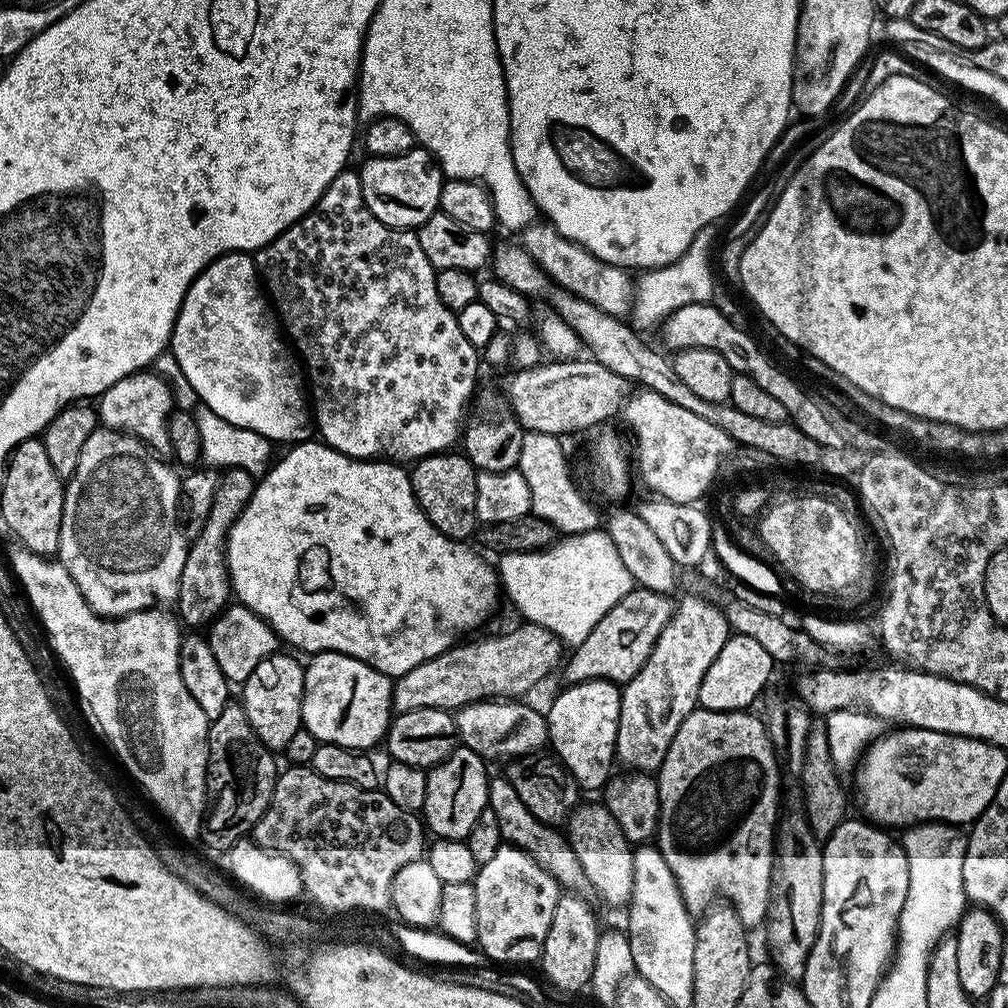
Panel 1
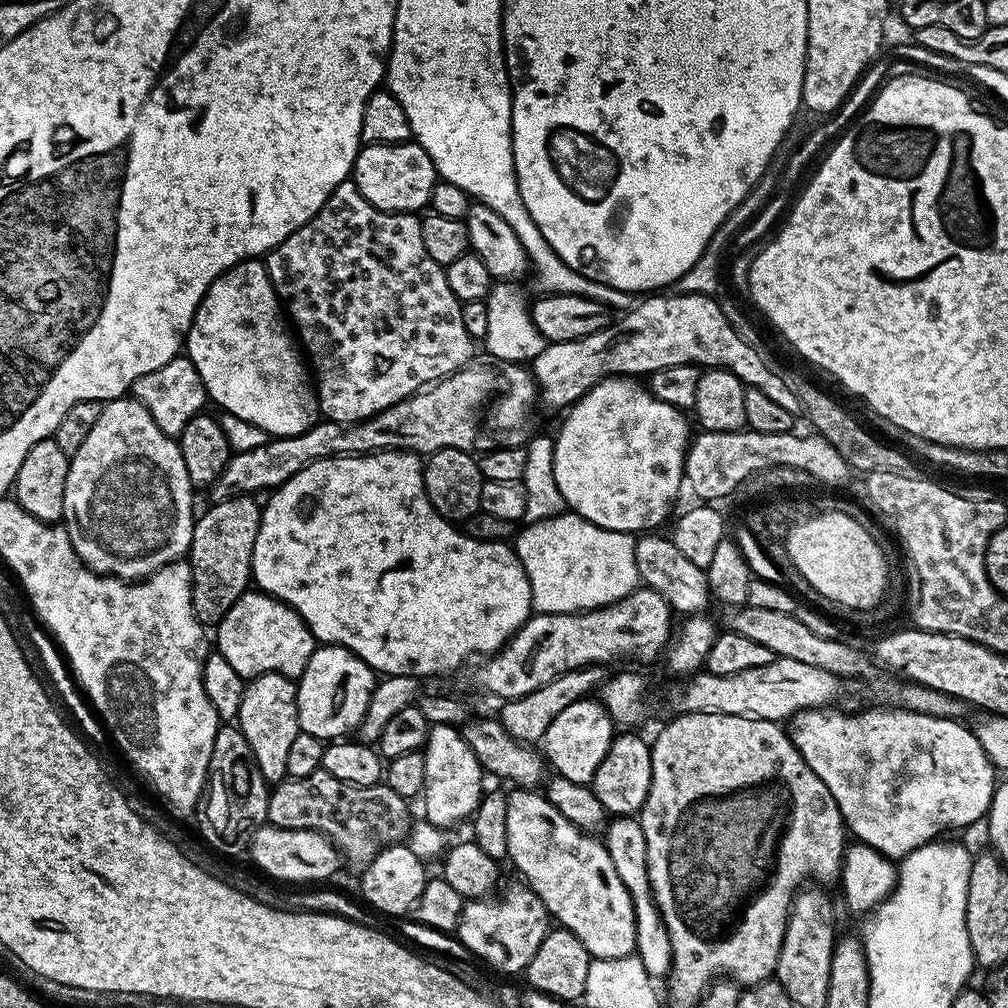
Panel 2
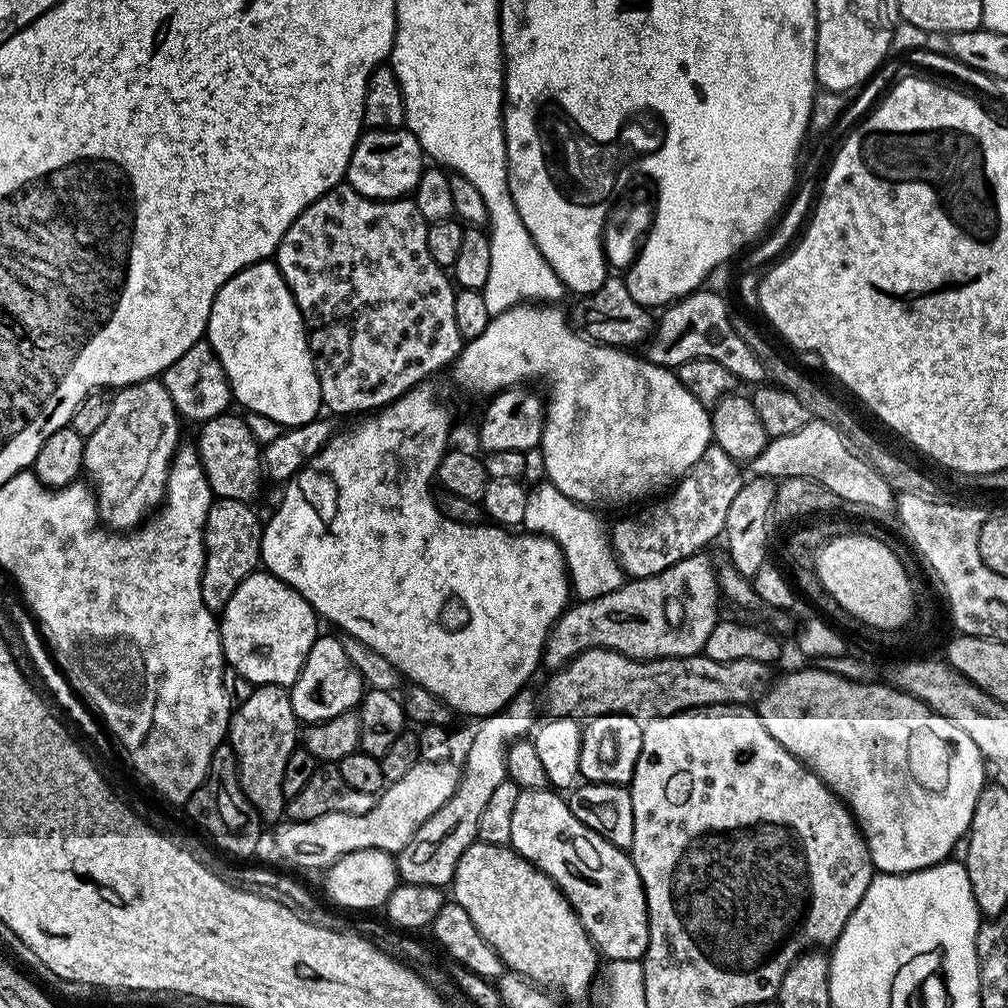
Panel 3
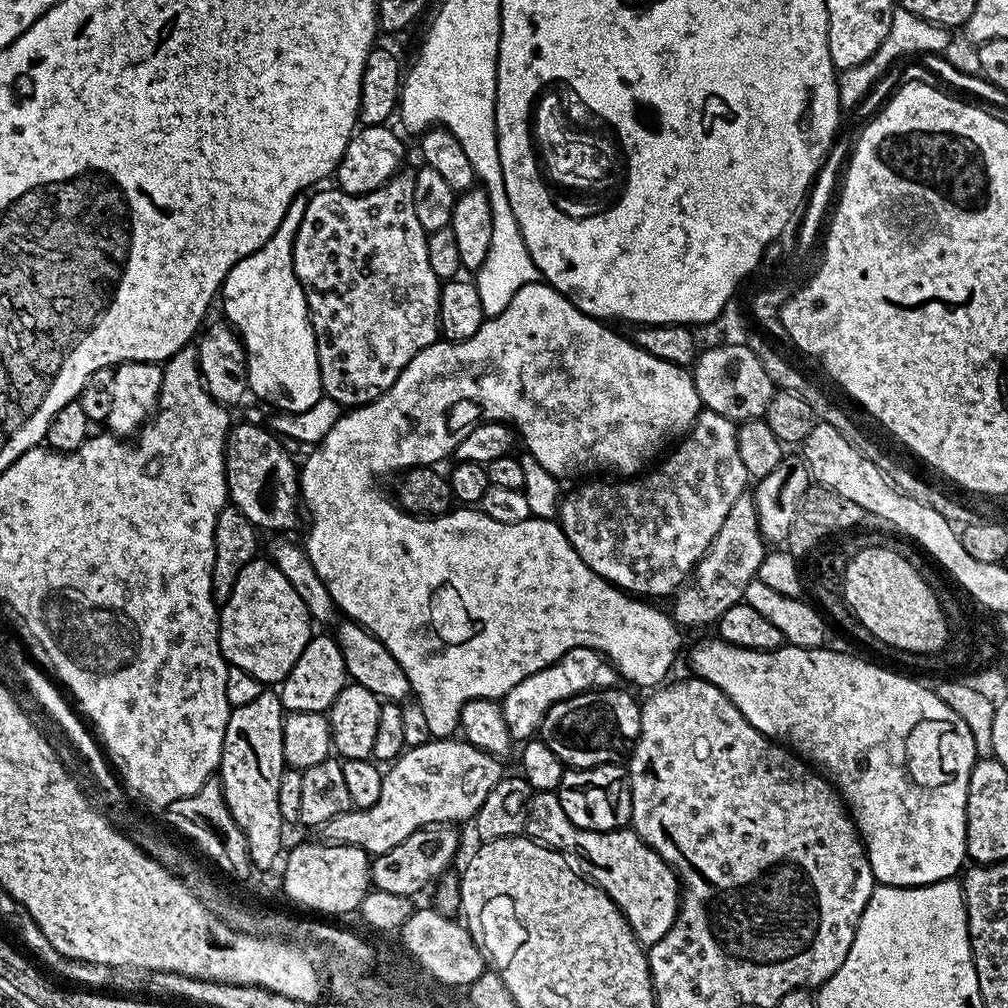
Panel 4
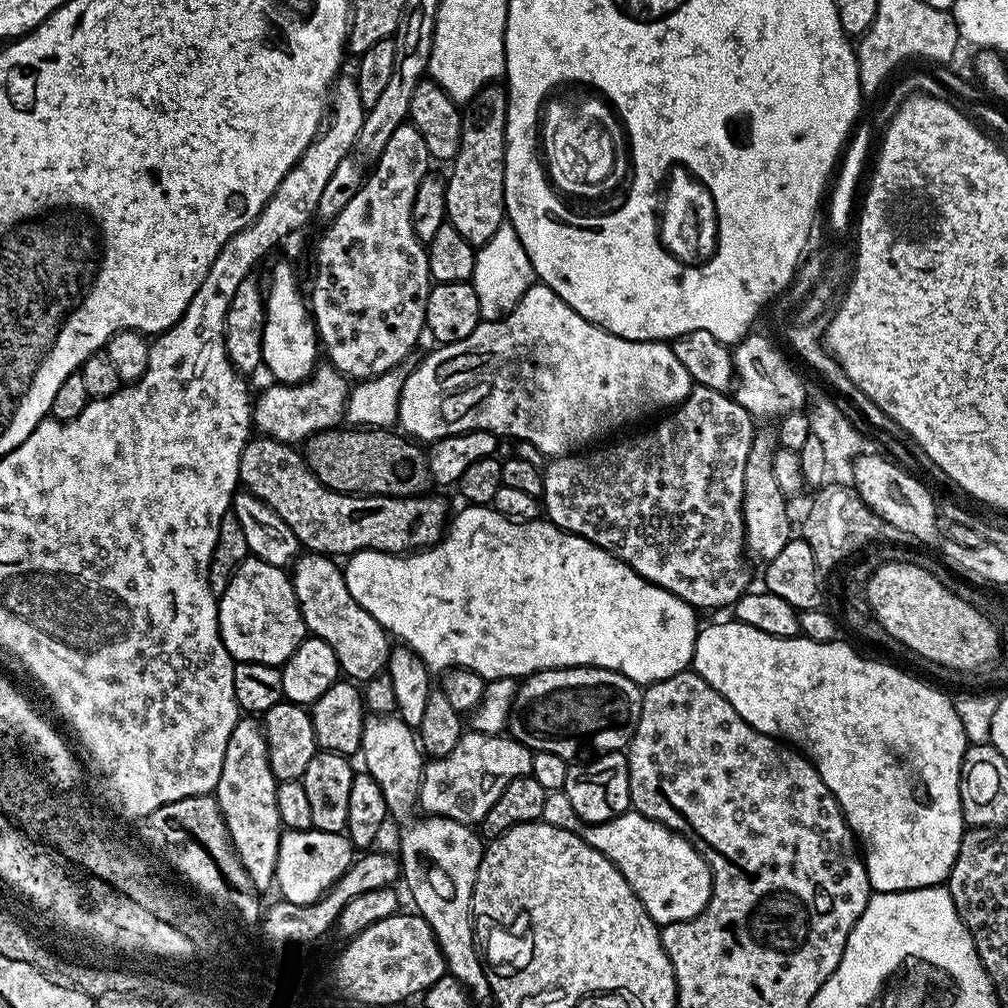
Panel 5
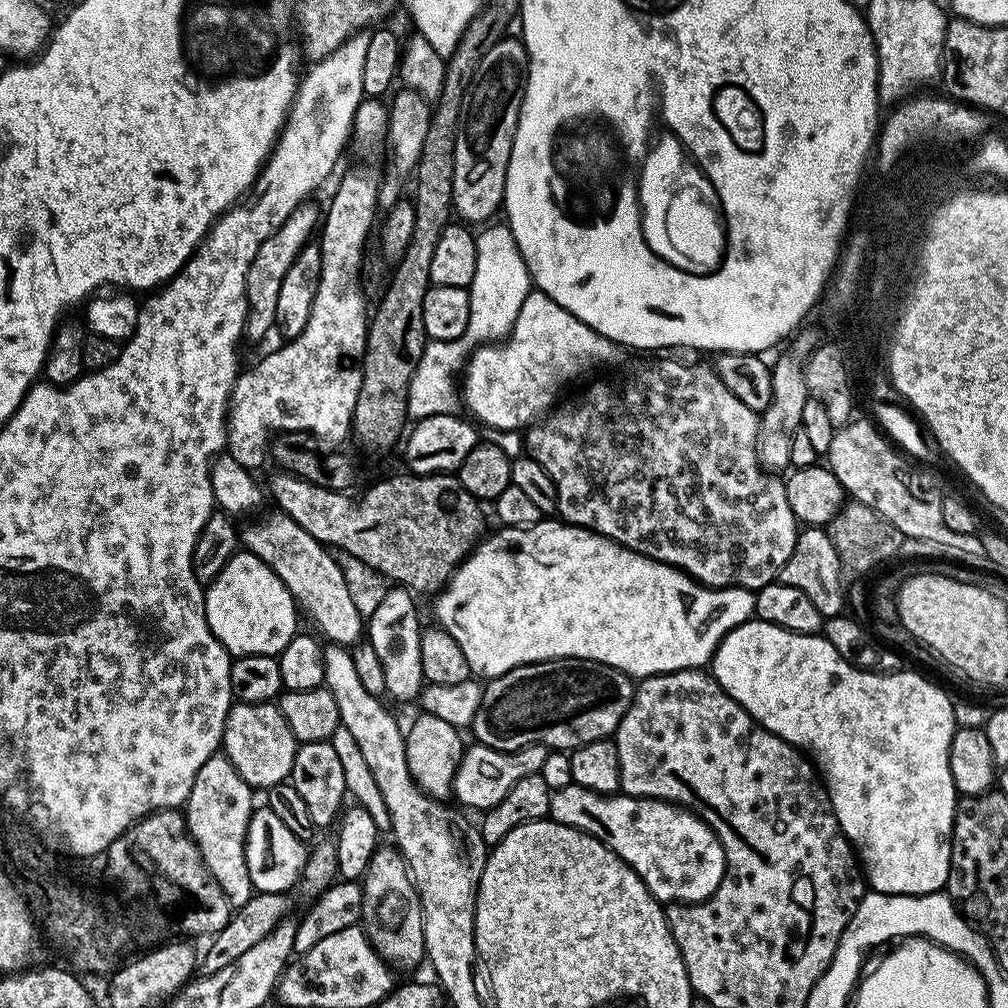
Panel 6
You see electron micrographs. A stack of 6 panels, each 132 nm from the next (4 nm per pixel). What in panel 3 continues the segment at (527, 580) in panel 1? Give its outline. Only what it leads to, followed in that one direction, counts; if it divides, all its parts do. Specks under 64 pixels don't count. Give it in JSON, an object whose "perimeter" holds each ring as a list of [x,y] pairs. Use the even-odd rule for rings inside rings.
{"perimeter":[[[547,482],[533,483],[526,498],[526,518],[523,527],[529,533],[549,536],[559,546],[568,566],[570,588],[580,600],[593,600],[602,594],[610,594],[626,583],[623,568],[616,563],[610,543],[610,532],[595,516],[591,507],[574,502]]]}

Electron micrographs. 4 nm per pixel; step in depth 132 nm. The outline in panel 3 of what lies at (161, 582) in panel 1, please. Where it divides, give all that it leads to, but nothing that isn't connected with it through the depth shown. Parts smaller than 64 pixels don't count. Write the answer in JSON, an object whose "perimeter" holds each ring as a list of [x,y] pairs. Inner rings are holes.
{"perimeter":[[[163,379],[127,384],[113,395],[106,422],[84,442],[84,472],[95,491],[103,527],[120,534],[135,530],[165,503],[168,471],[182,440],[180,424]]]}

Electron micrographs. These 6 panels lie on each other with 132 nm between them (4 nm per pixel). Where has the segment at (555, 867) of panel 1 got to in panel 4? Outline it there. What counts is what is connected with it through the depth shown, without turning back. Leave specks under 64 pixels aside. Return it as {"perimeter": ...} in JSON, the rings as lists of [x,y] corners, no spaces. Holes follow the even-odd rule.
{"perimeter":[[[538,792],[530,802],[524,831],[547,848],[555,848],[565,854],[581,852],[592,863],[586,871],[587,879],[620,907],[641,944],[651,946],[658,943],[676,921],[682,885],[672,871],[672,865],[666,863],[631,827],[615,828],[612,832],[591,832],[579,828],[566,818],[566,810],[562,810],[562,802],[555,792]]]}

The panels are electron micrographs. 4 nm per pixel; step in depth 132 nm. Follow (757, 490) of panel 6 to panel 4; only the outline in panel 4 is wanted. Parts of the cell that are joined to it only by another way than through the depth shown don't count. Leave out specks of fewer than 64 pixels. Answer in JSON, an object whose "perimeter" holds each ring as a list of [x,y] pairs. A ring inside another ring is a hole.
{"perimeter":[[[694,440],[694,442],[690,442],[690,444],[686,442],[686,446],[682,446],[682,450],[673,447],[671,451],[669,451],[669,456],[666,456],[667,455],[665,455],[651,470],[645,471],[643,474],[637,474],[631,478],[621,479],[619,481],[621,484],[607,484],[607,482],[604,481],[607,479],[604,478],[592,478],[600,480],[589,479],[587,482],[577,483],[580,485],[578,485],[569,496],[567,493],[567,495],[561,499],[558,509],[558,523],[560,528],[566,534],[570,546],[574,546],[574,550],[578,550],[578,558],[582,558],[582,562],[586,562],[586,566],[590,566],[590,570],[594,570],[594,574],[606,578],[614,587],[622,588],[625,592],[635,594],[640,598],[656,598],[652,596],[668,595],[668,597],[671,597],[673,594],[680,591],[685,581],[695,573],[696,564],[706,554],[706,550],[710,546],[712,539],[718,534],[718,530],[722,530],[722,522],[726,518],[726,514],[730,514],[730,506],[734,506],[734,502],[738,502],[738,498],[745,495],[747,488],[744,487],[746,487],[748,483],[750,484],[750,477],[746,466],[742,466],[742,454],[734,452],[732,448],[730,448],[730,456],[732,456],[732,458],[724,460],[724,456],[720,456],[720,452],[710,450],[710,446],[706,448],[706,442],[702,442],[702,444],[698,446],[696,440]]]}

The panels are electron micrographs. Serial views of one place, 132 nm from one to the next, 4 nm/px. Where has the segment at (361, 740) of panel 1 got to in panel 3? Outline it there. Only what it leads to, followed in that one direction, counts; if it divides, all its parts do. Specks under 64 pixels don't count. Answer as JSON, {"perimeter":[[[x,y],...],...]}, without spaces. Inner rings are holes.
{"perimeter":[[[324,634],[317,635],[314,646],[310,646],[310,654],[306,658],[298,678],[290,685],[294,714],[297,721],[303,722],[305,725],[317,724],[323,720],[334,718],[343,712],[353,711],[359,705],[360,698],[365,691],[365,680],[360,676],[358,670],[355,669],[354,663],[350,662],[350,658],[346,656],[340,638],[324,636]]]}

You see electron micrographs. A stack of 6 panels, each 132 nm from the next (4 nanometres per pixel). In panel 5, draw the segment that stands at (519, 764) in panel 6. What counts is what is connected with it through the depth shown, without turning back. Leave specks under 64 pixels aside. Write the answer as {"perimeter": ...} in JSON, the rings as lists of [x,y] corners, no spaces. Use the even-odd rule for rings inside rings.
{"perimeter":[[[465,731],[448,756],[438,756],[425,763],[424,777],[420,779],[419,807],[430,816],[445,816],[469,826],[479,825],[486,810],[498,802],[498,794],[502,794],[514,778],[531,773],[532,753],[531,748],[507,734],[487,736]]]}

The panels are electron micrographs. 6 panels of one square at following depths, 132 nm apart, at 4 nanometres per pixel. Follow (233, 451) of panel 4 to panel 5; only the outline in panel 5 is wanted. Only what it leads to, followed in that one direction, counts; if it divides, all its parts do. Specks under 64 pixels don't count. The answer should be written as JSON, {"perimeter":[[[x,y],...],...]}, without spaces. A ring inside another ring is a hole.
{"perimeter":[[[263,434],[249,439],[242,450],[240,484],[243,491],[256,495],[276,511],[307,551],[333,558],[347,558],[353,552],[369,550],[407,554],[431,548],[442,539],[450,523],[447,502],[433,494],[353,496],[333,492],[309,470],[293,445]]]}

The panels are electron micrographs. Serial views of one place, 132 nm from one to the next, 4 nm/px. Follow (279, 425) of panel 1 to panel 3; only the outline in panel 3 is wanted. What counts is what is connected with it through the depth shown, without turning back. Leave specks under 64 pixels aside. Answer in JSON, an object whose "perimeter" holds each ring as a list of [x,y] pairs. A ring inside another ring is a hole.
{"perimeter":[[[271,259],[246,266],[218,290],[210,310],[206,339],[218,362],[222,362],[222,370],[228,385],[232,387],[233,401],[237,405],[240,403],[244,410],[266,414],[266,418],[285,429],[297,428],[321,415],[320,383],[316,373],[316,357],[308,347],[308,328],[279,266]]]}

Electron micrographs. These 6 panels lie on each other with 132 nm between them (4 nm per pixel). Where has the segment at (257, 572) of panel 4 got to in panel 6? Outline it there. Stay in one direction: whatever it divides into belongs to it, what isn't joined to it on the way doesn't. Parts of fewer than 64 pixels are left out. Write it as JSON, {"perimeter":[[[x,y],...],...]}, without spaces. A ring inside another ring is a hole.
{"perimeter":[[[247,550],[234,553],[230,562],[222,566],[222,574],[204,588],[204,609],[214,638],[218,638],[233,658],[248,655],[279,657],[280,651],[298,632],[298,605],[290,590],[286,590],[282,578],[278,578],[262,558]]]}

